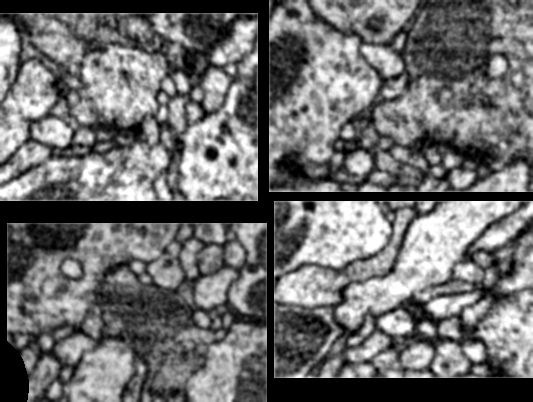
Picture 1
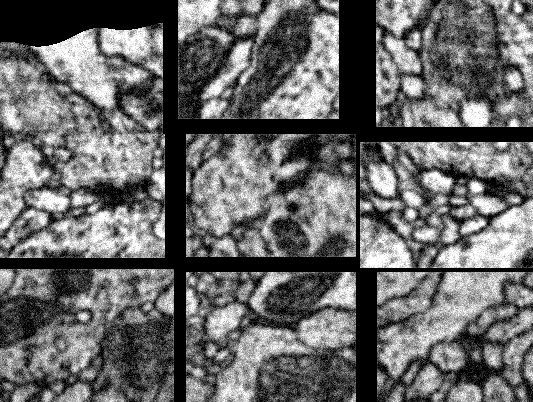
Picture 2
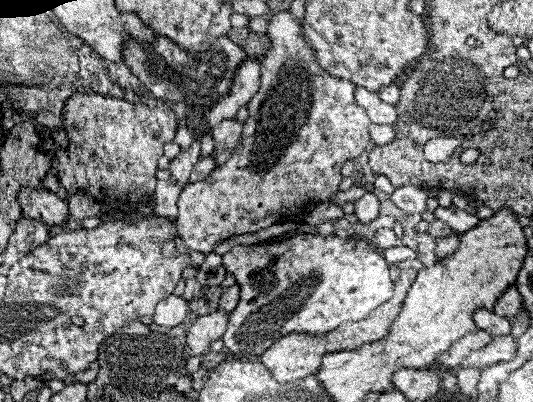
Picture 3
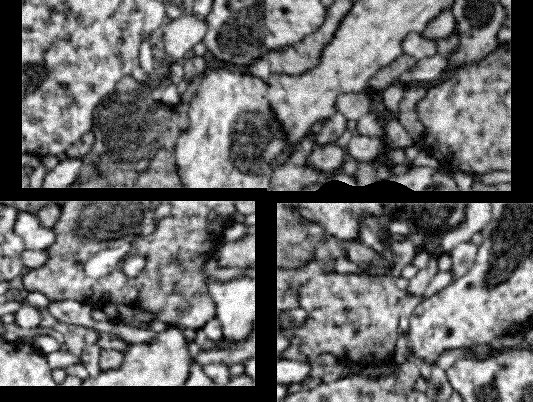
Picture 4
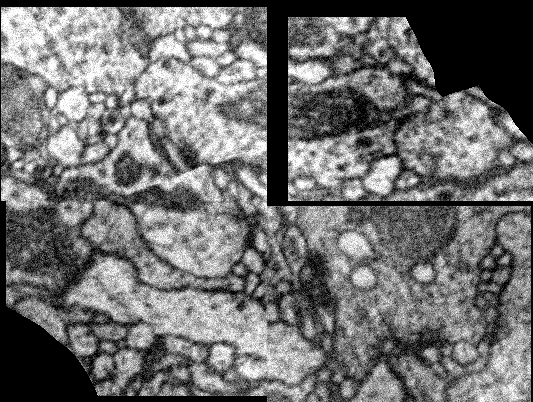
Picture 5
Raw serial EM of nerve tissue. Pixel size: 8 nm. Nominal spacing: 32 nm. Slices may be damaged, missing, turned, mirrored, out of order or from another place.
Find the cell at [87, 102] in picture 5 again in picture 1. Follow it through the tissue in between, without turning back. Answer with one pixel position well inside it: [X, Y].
[168, 274]

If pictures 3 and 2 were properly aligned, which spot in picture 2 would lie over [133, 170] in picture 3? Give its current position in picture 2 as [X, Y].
[132, 163]

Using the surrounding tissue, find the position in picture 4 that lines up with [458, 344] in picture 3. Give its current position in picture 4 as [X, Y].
[384, 69]

